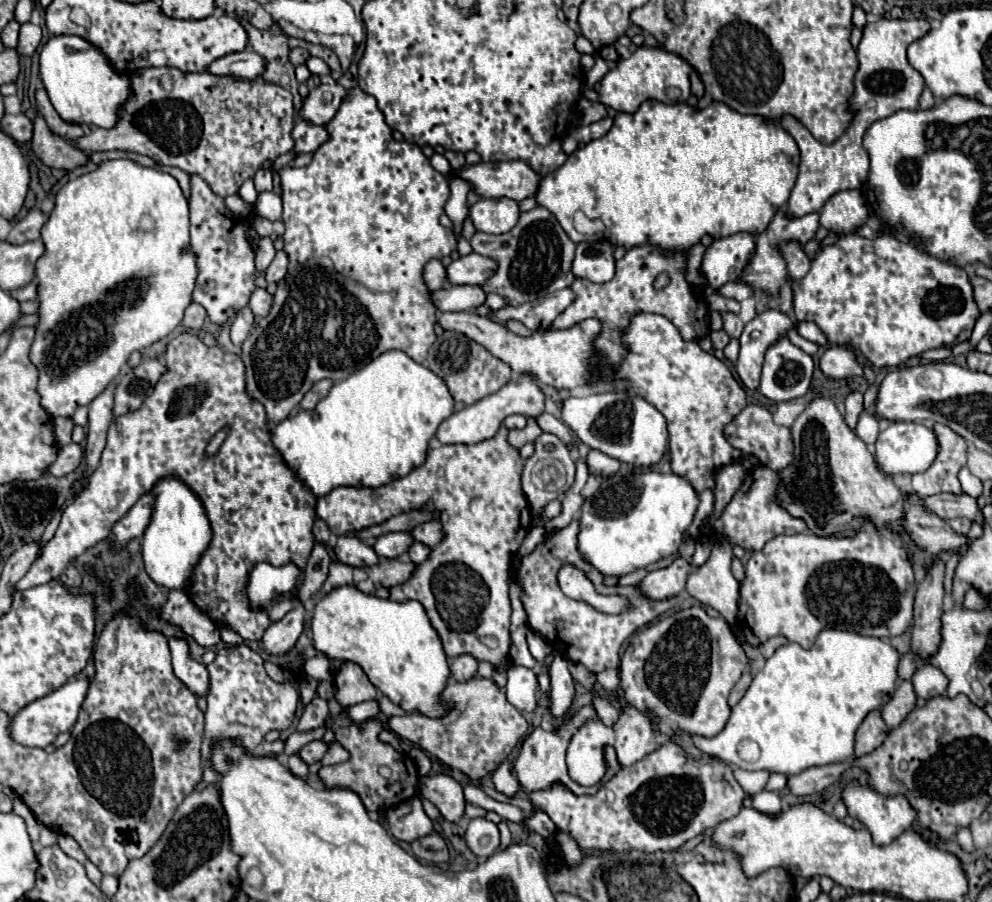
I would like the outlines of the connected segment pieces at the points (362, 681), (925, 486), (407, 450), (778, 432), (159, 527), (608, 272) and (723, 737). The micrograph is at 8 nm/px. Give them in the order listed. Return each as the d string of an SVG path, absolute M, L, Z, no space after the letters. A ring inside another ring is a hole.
M342 663L342 667L336 673L336 695L334 695L334 699L346 711L352 705L376 699L376 687L368 681L368 677L360 669L360 665Z
M932 425L938 437L938 457L924 473L912 475L912 489L920 497L938 493L962 495L958 471L966 465L966 441L946 425Z
M386 351L352 377L336 383L330 393L320 399L316 409L298 411L294 417L284 419L272 431L272 441L286 465L312 489L316 497L330 493L336 487L382 487L396 477L404 477L416 465L424 463L428 441L434 437L438 425L454 413L454 399L444 381L416 363L404 351ZM396 455L402 455L402 467Z
M746 405L726 427L724 427L726 441L742 451L744 455L754 455L760 463L772 471L784 469L792 461L792 435L788 427L776 425L772 421L772 413L760 405Z
M178 477L160 479L154 485L152 493L154 493L154 511L142 537L146 573L158 585L164 585L168 589L180 589L180 585L188 581L188 573L192 573L192 565L196 565L196 557L204 553L208 541L212 539L210 521L204 513L202 501Z
M584 241L576 247L572 271L592 283L606 283L614 277L614 245L608 241Z
M824 629L816 645L812 649L802 649L798 643L788 643L766 659L766 665L754 675L752 685L748 687L742 701L732 709L732 715L726 727L712 739L692 735L694 745L712 757L718 757L726 763L738 765L742 769L766 769L774 773L794 775L810 767L830 765L846 761L854 755L854 735L864 717L886 705L896 687L896 667L898 667L898 651L876 637L864 637L858 633ZM742 739L752 739L760 745L760 757L756 763L742 761L738 755L738 743Z

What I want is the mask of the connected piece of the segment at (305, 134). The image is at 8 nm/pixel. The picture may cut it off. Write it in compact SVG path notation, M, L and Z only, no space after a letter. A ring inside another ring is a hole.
M298 121L296 129L292 131L292 137L296 141L296 151L298 153L310 153L316 151L324 141L330 139L326 127L322 125L314 125L310 121Z

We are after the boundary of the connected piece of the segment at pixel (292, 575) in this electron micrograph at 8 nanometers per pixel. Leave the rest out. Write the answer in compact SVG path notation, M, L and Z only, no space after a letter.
M256 563L246 581L246 599L250 609L262 611L268 609L274 601L290 599L298 593L298 585L304 579L304 569L296 563L286 563L282 567L274 567L270 563Z

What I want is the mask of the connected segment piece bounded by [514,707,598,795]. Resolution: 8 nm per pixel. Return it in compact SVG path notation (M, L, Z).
M582 707L580 711L576 711L566 723L562 723L558 729L554 731L544 731L542 727L536 727L528 739L522 743L522 751L518 755L518 759L514 761L514 769L516 769L516 777L522 785L524 791L538 791L538 789L552 789L554 785L562 783L566 785L574 795L594 795L598 791L598 787L582 787L582 785L576 785L568 773L566 773L566 763L564 763L564 755L566 755L566 747L572 739L572 735L576 733L576 729L580 727L582 721L586 721L588 717L594 717L592 711L586 711L586 707Z

